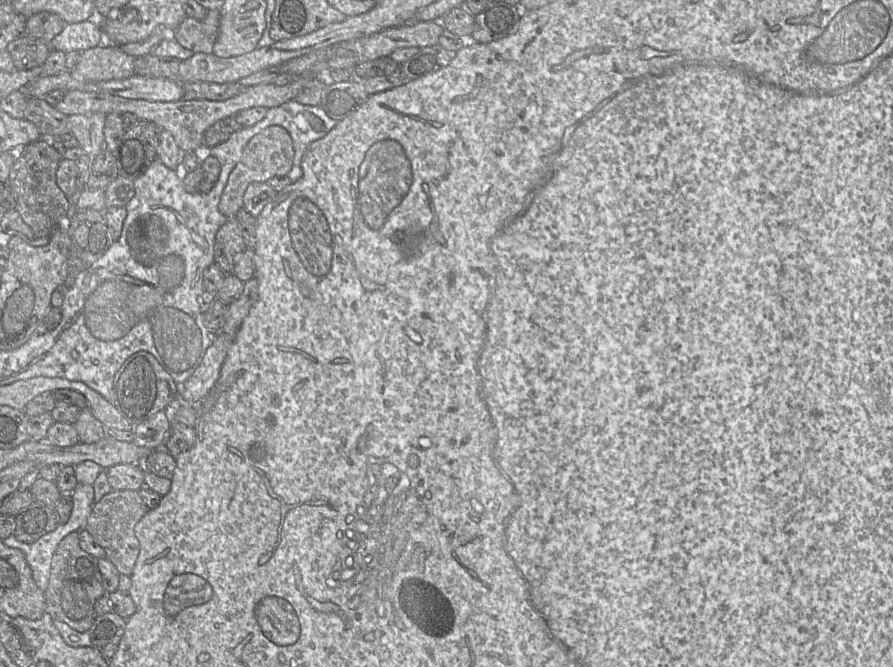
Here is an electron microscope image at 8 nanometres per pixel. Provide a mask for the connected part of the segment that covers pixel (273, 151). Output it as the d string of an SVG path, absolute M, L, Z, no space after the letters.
M269 126L253 136L228 177L219 201L219 211L227 218L235 217L236 213L243 208L243 196L247 187L253 182L267 182L276 176L287 176L293 166L294 154L292 138L282 126Z

